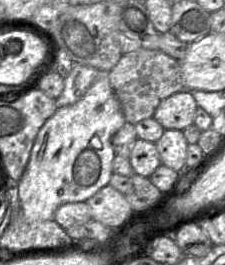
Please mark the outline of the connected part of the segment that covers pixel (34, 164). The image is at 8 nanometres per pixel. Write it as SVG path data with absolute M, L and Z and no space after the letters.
M98 71L98 77L79 101L58 108L40 128L18 185L27 222L51 220L61 205L85 202L109 184L115 157L112 137L126 120L108 73Z

